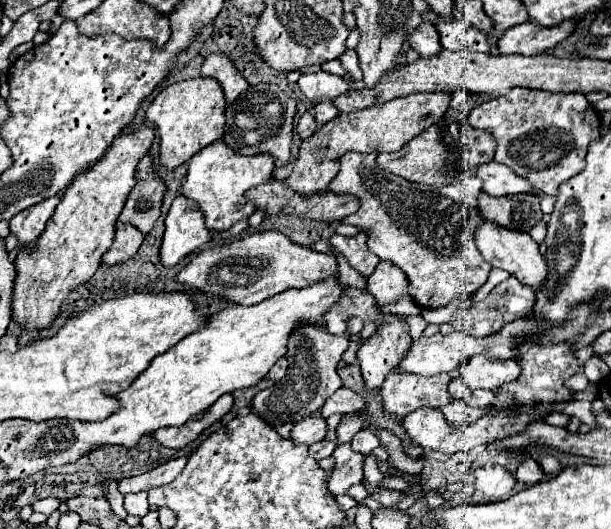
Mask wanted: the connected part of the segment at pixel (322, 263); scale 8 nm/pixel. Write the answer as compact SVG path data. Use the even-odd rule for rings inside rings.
M274 230L254 232L226 246L206 248L176 274L176 282L186 284L196 292L202 292L212 298L224 298L242 306L258 304L288 288L312 286L322 278L334 278L340 284L336 258L332 254L314 252L310 248L298 246L282 232Z

